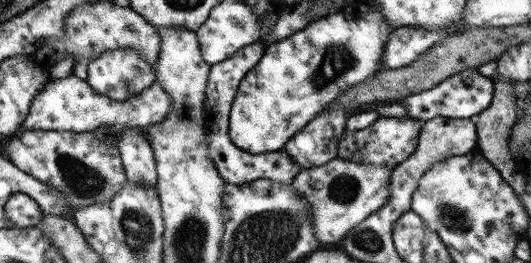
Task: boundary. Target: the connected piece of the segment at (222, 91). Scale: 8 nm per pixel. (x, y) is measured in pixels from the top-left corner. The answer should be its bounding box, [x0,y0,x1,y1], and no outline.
[203,40,303,185]

